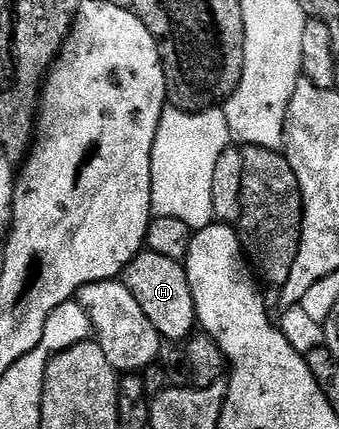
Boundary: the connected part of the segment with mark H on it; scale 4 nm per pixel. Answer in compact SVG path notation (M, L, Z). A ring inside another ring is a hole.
M143 249L128 264L120 279L126 284L132 297L140 301L140 309L144 309L144 317L152 321L152 325L163 340L186 341L195 334L198 314L183 264L172 261L172 257L160 257L160 253L156 253L153 249Z

